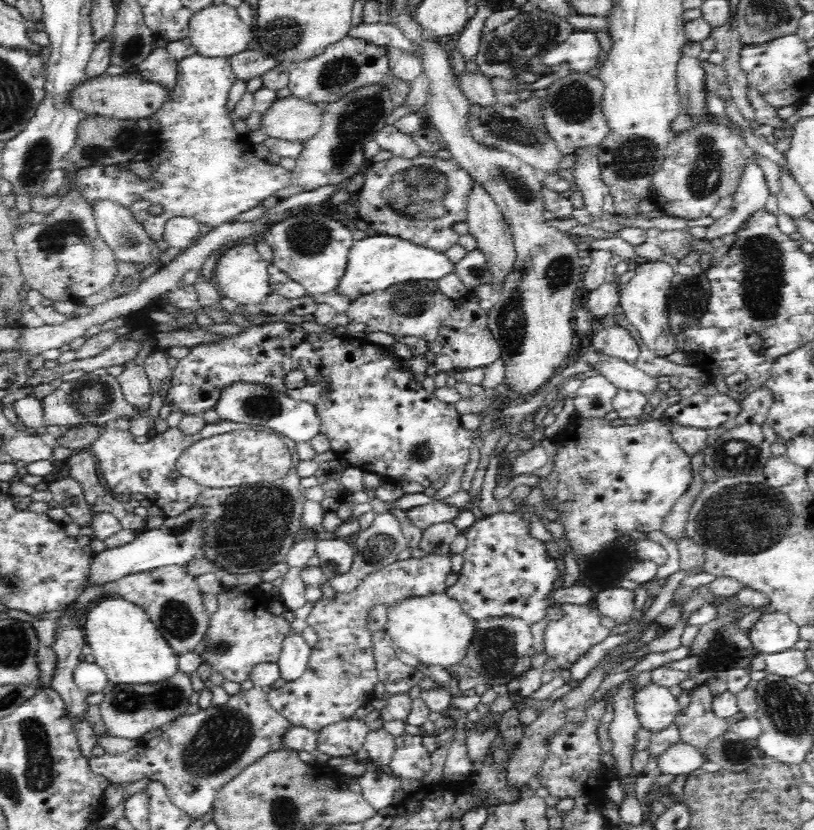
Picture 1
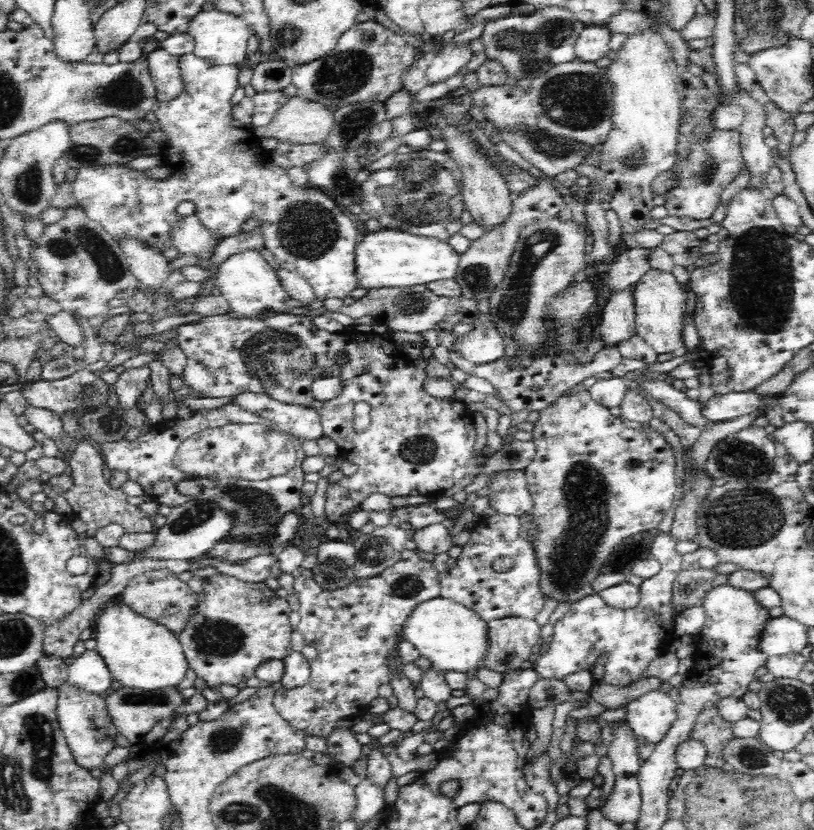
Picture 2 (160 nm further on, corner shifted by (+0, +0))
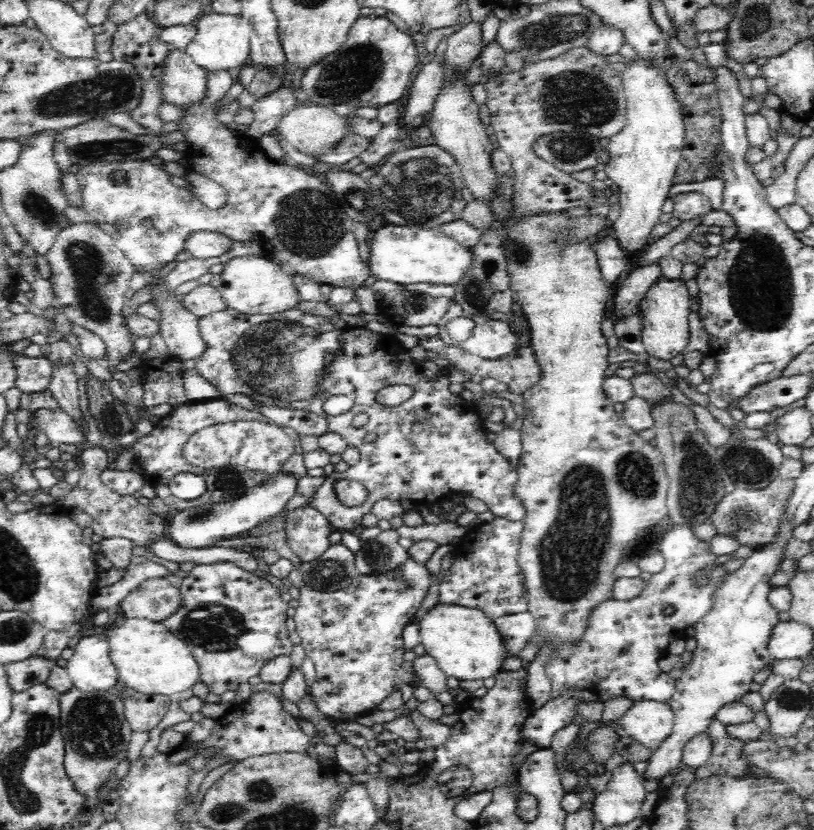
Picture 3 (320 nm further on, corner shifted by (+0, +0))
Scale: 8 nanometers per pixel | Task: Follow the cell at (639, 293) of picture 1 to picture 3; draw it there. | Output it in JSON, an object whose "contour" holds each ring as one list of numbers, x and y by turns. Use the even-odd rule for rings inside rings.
{"contour":[[663,276,652,283,639,304,641,337,646,356,652,356,658,360,670,360,684,352,690,338,688,315,691,312,692,300,684,280,668,279]]}

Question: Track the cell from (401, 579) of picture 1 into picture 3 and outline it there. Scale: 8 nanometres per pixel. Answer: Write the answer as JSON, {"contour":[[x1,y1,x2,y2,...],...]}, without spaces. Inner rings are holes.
{"contour":[[408,558,396,571,380,576,359,575,343,590,318,591,307,585,299,588,299,604,293,619,305,656,315,663,317,677,309,695,323,715,337,722,355,720,360,715,376,710,386,696,397,690,398,684,409,685,412,690,421,686,422,679,416,675,416,671,407,672,402,668,405,651,403,630,422,606,431,577,424,563]]}

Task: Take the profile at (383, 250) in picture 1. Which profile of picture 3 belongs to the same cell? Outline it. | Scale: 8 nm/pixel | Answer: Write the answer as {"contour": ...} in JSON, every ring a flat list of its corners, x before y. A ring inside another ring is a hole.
{"contour":[[382,224,372,233,369,262,365,264,378,281,390,281,396,285,440,283,455,286,472,266,472,249,445,236,439,228]]}

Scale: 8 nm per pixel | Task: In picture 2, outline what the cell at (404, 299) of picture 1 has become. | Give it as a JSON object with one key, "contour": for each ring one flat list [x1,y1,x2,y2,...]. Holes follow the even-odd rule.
{"contour":[[414,285,410,287,390,287,369,289,368,293,352,304,342,305,339,311,348,314,352,318,362,318,369,314,382,324,386,324,388,329,402,332,426,332,436,328,436,325,444,320,446,310,448,310,449,299,445,296,434,294,426,285]]}

